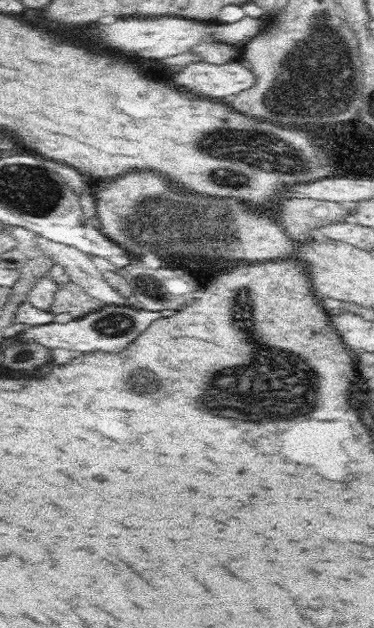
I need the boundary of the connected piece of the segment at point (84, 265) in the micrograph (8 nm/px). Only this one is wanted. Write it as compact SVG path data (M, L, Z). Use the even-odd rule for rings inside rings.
M46 238L38 240L35 246L43 250L45 257L60 264L64 274L70 275L78 285L82 285L84 294L98 298L104 304L134 306L108 286L104 274L92 263L91 255L84 254L73 246L59 244Z

